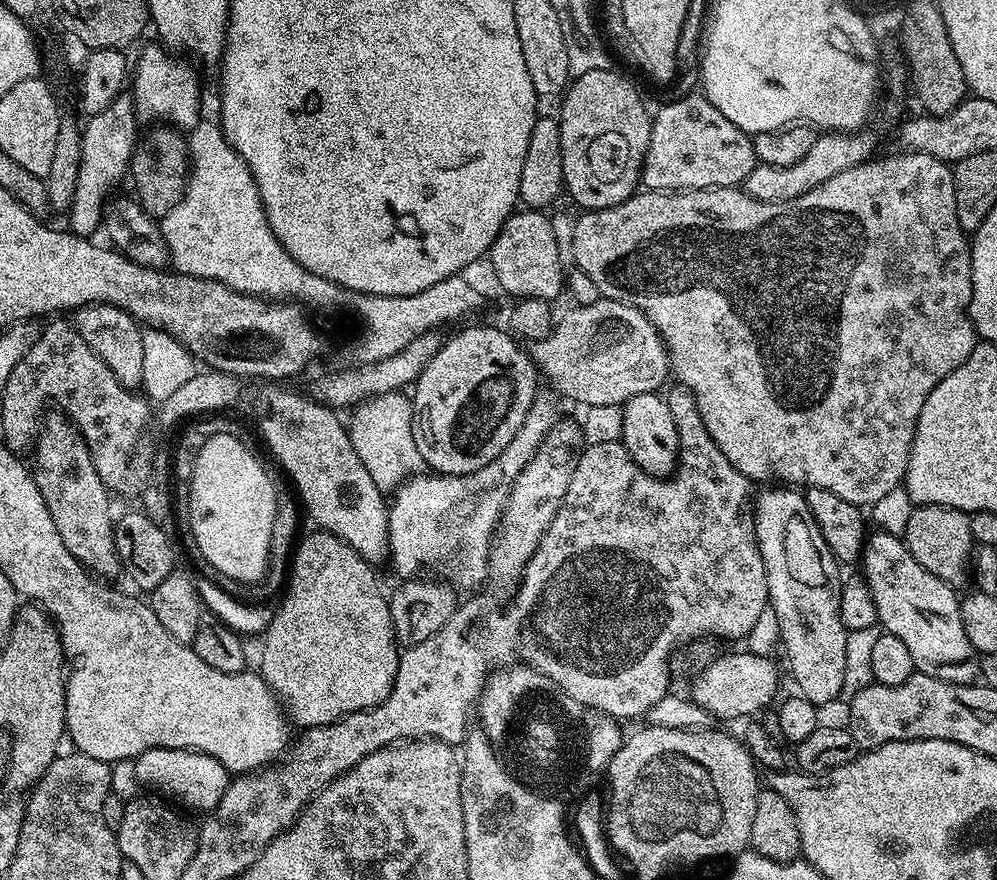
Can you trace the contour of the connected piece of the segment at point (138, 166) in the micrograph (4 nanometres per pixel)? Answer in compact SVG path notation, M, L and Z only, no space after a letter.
M156 126L153 132L145 131L132 153L130 180L136 183L135 199L144 207L147 216L163 218L178 206L188 185L190 161L185 133L175 126Z

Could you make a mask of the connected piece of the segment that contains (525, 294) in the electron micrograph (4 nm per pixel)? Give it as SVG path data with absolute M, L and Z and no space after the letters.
M517 210L508 217L507 222L498 230L492 247L486 253L486 260L492 263L492 272L504 292L509 292L512 298L538 298L539 300L555 301L559 292L566 288L566 266L558 258L558 246L554 238L552 221L540 210Z

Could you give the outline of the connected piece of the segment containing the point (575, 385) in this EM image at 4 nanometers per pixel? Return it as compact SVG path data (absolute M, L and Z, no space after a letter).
M603 298L571 310L555 321L546 339L530 344L537 369L561 397L569 396L580 406L623 406L638 394L661 391L664 379L670 376L668 351L664 339L642 310Z

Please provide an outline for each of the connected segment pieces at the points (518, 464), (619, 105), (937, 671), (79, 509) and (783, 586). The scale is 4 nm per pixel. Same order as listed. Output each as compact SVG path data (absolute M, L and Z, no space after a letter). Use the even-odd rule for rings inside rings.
M537 391L526 422L522 422L522 430L518 430L510 446L482 470L471 476L413 475L391 493L388 550L390 564L392 560L392 568L400 578L415 577L419 568L425 568L428 571L425 573L457 590L476 588L489 579L488 554L492 551L492 538L504 510L504 487L511 485L516 475L531 462L548 431L562 416L557 393L547 391ZM480 488L484 491L481 496Z
M606 67L575 77L559 101L564 187L584 210L629 200L641 183L644 155L650 146L650 108L648 112L639 90L626 77L612 71Z
M881 530L874 532L862 545L862 575L874 598L879 627L906 642L916 672L937 676L952 684L973 683L978 676L978 653L962 626L961 597L956 596L957 589L930 574L926 566L918 566L914 554L910 554L899 535Z
M49 411L43 417L34 441L35 452L36 465L33 463L30 471L38 490L42 490L46 510L50 510L50 518L54 518L54 526L58 526L62 542L66 542L66 550L70 550L70 554L74 554L74 558L93 577L112 582L116 575L121 575L122 569L120 555L116 553L114 515L108 501L110 493L102 478L98 478L94 458L90 458L90 450L80 437L80 431L63 412Z
M768 486L760 497L754 500L754 527L756 529L756 545L760 547L760 557L766 566L766 582L768 583L768 603L774 612L776 619L776 630L778 633L779 643L782 645L782 652L788 655L788 668L792 671L792 676L796 679L799 695L805 696L811 704L823 706L831 700L839 701L843 690L843 678L846 671L846 648L849 631L845 628L842 618L840 617L840 589L842 587L842 571L841 565L838 563L836 556L830 550L830 546L826 546L826 538L822 538L822 534L818 530L818 526L814 522L814 518L810 514L810 506L808 505L805 493L797 490L792 486Z

